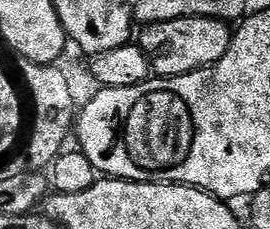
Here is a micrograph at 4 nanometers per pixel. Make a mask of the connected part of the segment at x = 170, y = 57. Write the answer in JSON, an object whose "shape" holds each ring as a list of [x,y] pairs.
{"shape":[[[182,18],[168,22],[152,22],[138,31],[137,45],[140,46],[149,60],[152,71],[158,77],[172,78],[197,72],[206,66],[217,64],[231,47],[232,27],[215,18]]]}

